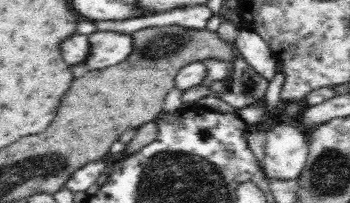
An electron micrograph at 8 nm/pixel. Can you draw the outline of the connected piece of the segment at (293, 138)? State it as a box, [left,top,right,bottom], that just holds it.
[264,123,309,179]

